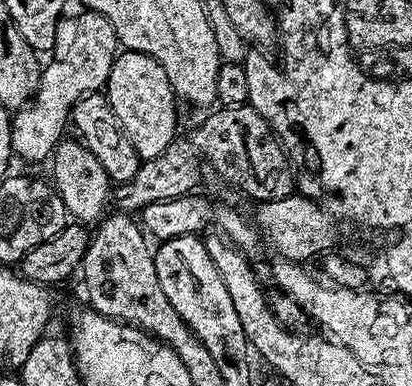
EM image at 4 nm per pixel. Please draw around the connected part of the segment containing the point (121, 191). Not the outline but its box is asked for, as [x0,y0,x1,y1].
[111,103,292,214]

